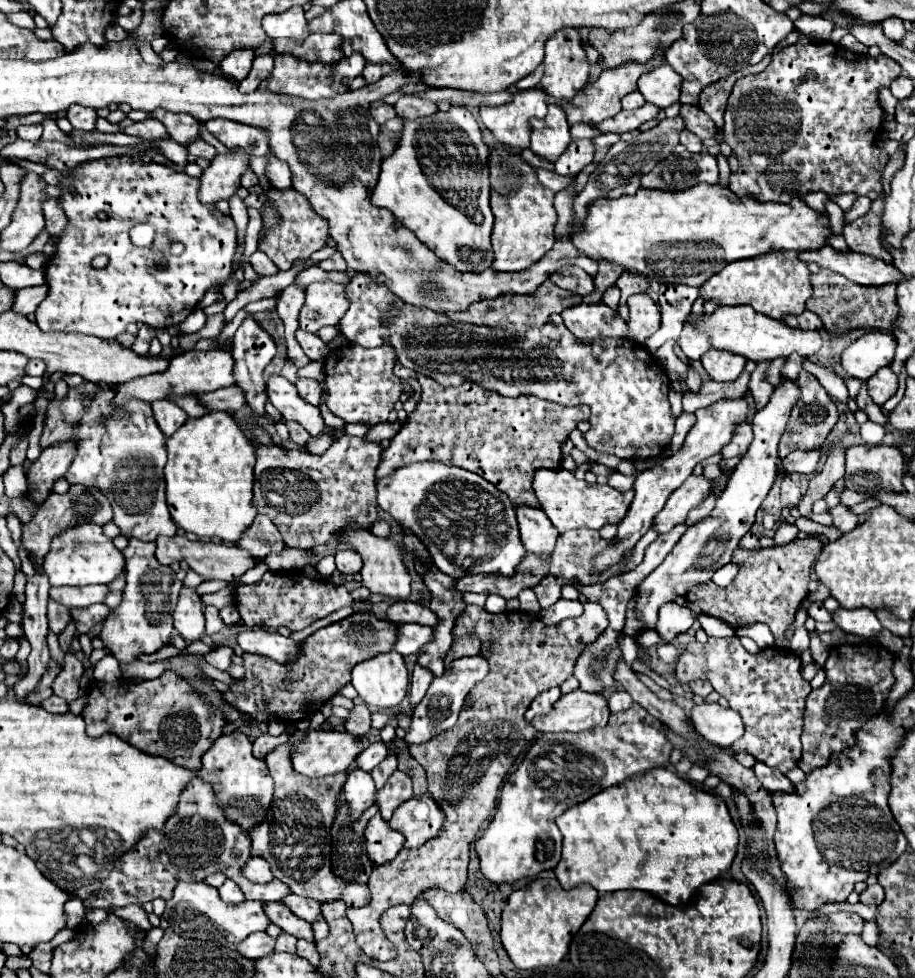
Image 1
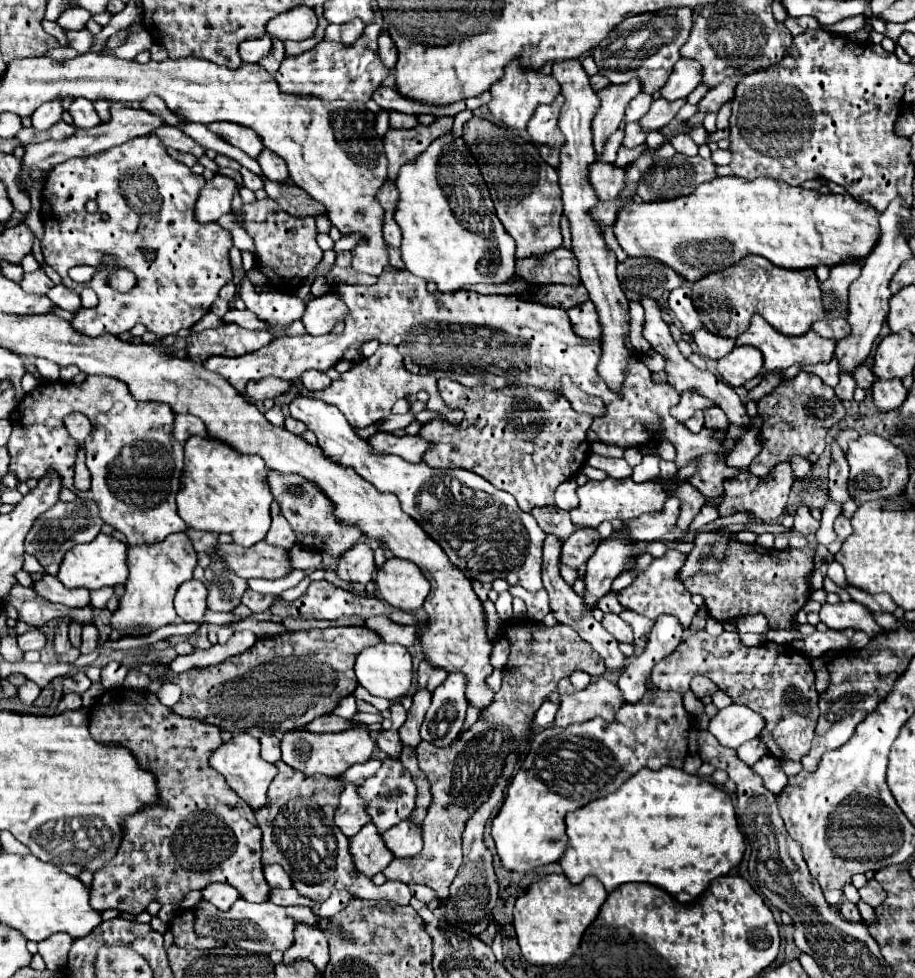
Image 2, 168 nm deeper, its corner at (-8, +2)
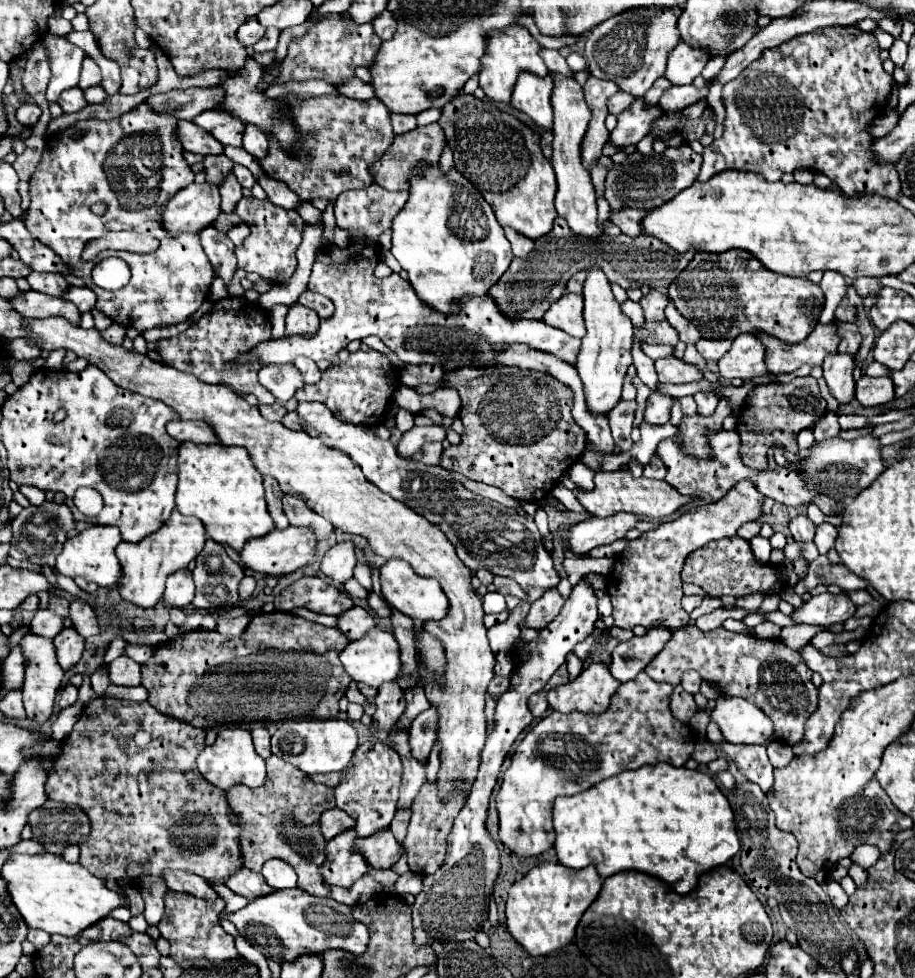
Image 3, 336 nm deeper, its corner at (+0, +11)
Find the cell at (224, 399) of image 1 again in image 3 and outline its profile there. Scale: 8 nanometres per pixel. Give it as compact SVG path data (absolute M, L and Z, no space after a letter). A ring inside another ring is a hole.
M266 365L258 373L258 379L282 403L304 387L304 379L294 365Z

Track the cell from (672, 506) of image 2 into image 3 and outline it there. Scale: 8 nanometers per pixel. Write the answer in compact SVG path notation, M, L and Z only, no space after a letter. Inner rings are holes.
M590 515L566 531L566 545L574 555L584 555L594 547L622 539L638 521L636 515L610 515L604 519Z

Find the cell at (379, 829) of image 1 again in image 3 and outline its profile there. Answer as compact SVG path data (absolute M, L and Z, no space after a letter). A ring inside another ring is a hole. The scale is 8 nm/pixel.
M350 829L326 843L326 861L320 867L324 885L348 889L354 885L354 881L368 873L366 861L362 861L360 855L354 855L350 847L350 843L354 843L354 837L354 829Z

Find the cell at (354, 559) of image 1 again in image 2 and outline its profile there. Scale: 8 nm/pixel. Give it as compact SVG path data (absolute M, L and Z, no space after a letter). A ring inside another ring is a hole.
M366 544L352 546L338 560L338 576L344 580L354 580L354 582L366 584L372 580L374 570L376 570L374 554L372 554L370 546L366 546Z

